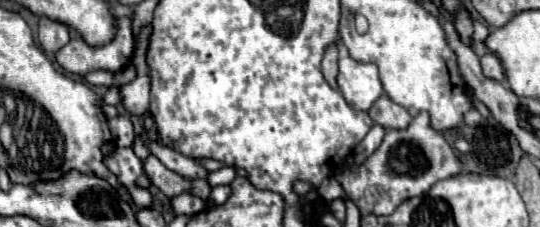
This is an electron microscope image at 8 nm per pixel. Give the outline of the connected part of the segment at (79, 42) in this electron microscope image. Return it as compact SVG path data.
M118 18L116 38L110 44L102 48L92 48L80 36L76 36L56 52L56 62L70 74L86 76L94 70L118 72L132 60L132 54L132 22L130 18Z

